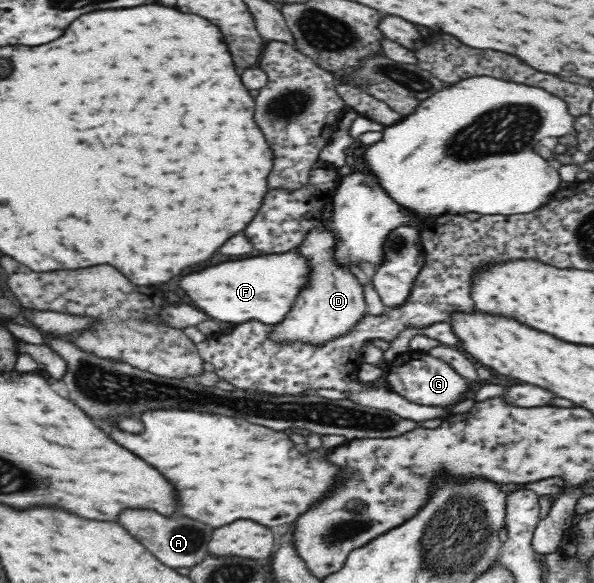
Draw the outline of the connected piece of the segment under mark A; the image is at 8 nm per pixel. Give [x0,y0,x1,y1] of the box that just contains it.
[119,511,213,567]

